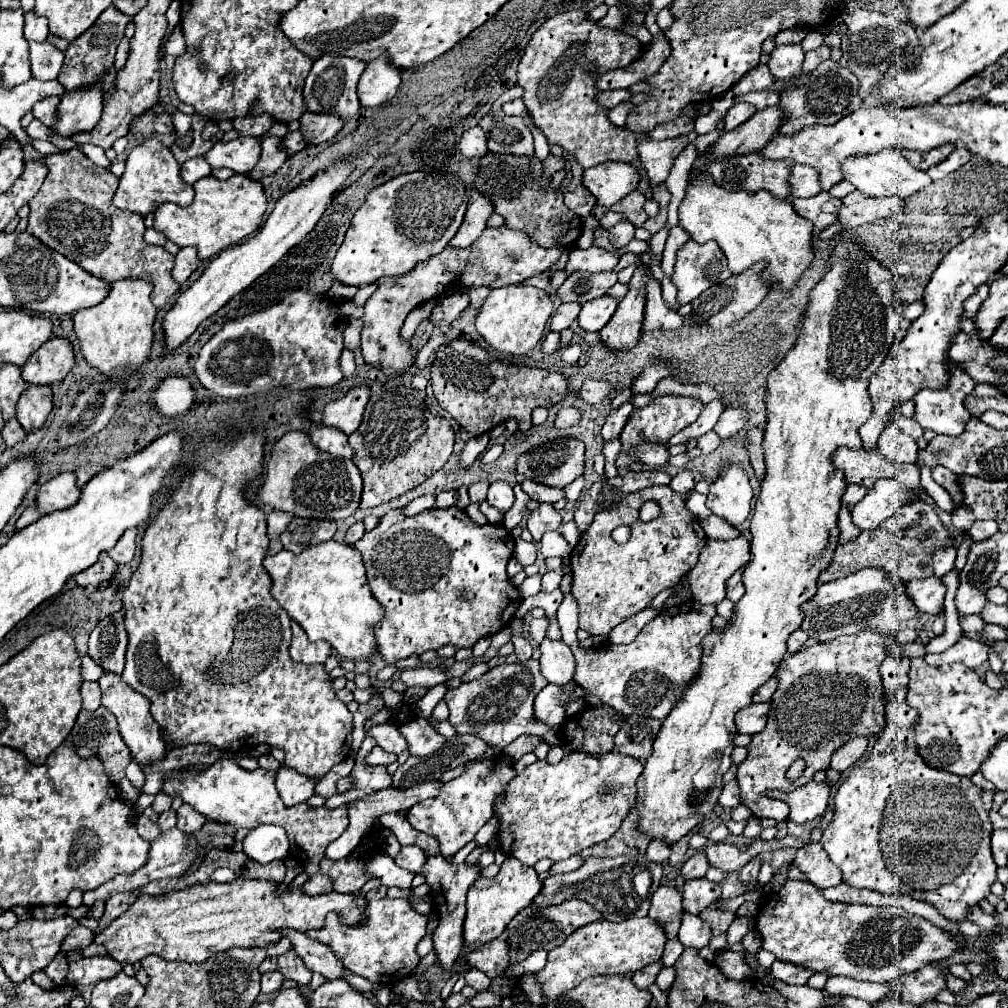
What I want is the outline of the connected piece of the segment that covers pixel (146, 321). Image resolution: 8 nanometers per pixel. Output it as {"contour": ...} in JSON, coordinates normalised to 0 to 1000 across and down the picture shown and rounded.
{"contour":[[[118,278],[110,282],[110,292],[104,300],[78,308],[72,313],[74,329],[80,337],[80,349],[84,357],[96,365],[100,371],[110,373],[112,367],[126,365],[128,369],[138,369],[138,365],[148,357],[152,343],[152,321],[156,306],[150,300],[150,286],[142,278]]]}

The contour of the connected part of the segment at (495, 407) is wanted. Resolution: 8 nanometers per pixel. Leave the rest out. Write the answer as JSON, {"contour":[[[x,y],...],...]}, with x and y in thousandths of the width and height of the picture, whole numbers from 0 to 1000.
{"contour":[[[461,335],[449,337],[445,343],[439,343],[432,351],[428,383],[438,405],[441,405],[467,433],[485,429],[491,421],[503,415],[511,415],[515,419],[515,427],[521,429],[527,425],[529,405],[547,405],[566,389],[559,371],[495,359]]]}

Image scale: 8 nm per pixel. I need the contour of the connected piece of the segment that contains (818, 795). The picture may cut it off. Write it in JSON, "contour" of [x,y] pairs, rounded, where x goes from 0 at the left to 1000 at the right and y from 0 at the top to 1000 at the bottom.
{"contour":[[[805,774],[805,776],[789,782],[787,786],[763,784],[761,790],[763,792],[779,794],[783,804],[785,804],[783,813],[787,813],[791,817],[799,817],[799,815],[811,813],[820,804],[822,780],[818,776]]]}

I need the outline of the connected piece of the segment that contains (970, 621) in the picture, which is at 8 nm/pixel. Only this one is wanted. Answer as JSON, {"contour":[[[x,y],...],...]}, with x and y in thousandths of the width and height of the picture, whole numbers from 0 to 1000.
{"contour":[[[955,611],[952,612],[951,615],[954,625],[959,632],[971,635],[971,637],[976,637],[977,631],[975,631],[975,624],[977,622],[977,618],[972,611]]]}

